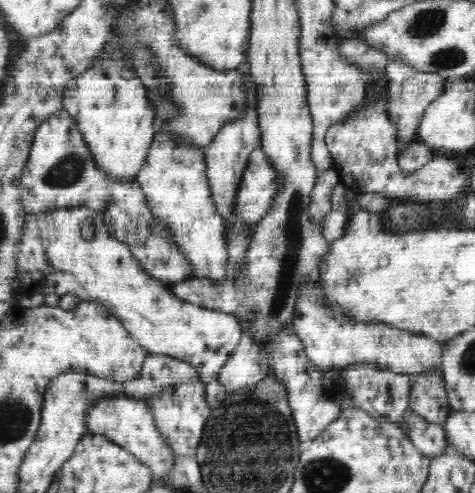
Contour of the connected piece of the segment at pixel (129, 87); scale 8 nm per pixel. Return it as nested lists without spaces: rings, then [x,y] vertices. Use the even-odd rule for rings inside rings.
[[[126,57],[95,62],[89,69],[86,69],[86,72],[67,83],[62,108],[76,119],[76,125],[78,125],[90,153],[93,154],[98,169],[108,173],[110,179],[131,181],[146,162],[148,149],[157,130],[155,122],[157,110],[149,100],[148,89],[138,77],[138,73],[128,66],[130,66],[130,59],[126,59]]]

